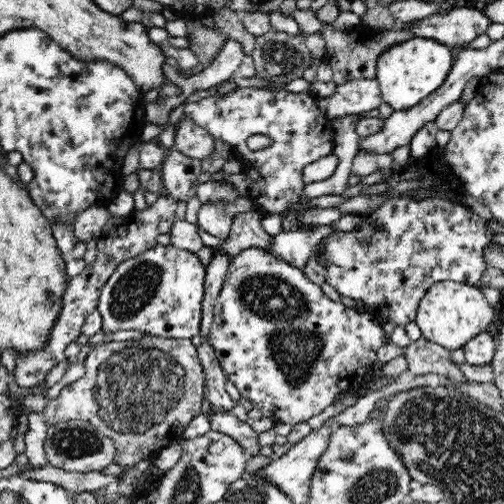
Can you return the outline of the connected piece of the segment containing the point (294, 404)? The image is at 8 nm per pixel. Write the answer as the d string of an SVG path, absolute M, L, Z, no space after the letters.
M247 248L242 250L237 256L231 258L231 264L227 271L226 278L222 282L222 290L215 302L213 321L207 336L209 345L212 346L218 362L228 380L231 380L240 395L252 403L254 407L260 409L263 416L270 418L273 422L283 422L284 424L298 424L306 422L314 416L318 416L325 408L334 405L334 400L338 394L357 394L364 383L372 381L372 370L376 364L376 350L383 346L384 331L383 324L374 315L358 313L358 311L346 307L340 301L331 300L323 291L320 285L312 283L303 269L288 264L278 256L265 252L262 248Z

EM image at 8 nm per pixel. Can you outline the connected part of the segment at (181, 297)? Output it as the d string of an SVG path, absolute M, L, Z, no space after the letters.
M175 246L149 248L143 254L123 261L112 276L102 286L97 309L102 313L102 330L139 330L169 339L191 339L200 335L202 320L202 302L204 300L204 282L206 268L194 252L178 249Z

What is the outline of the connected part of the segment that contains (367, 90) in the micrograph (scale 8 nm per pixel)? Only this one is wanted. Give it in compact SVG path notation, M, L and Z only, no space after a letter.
M376 78L354 79L337 85L335 92L316 98L318 108L330 120L349 115L361 115L383 103L381 88Z

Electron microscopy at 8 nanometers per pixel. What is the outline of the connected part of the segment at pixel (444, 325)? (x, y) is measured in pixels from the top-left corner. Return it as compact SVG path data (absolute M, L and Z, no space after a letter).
M442 280L433 284L422 296L414 321L420 327L422 337L452 351L462 348L468 340L472 340L480 332L487 332L493 318L494 307L486 301L478 286Z

